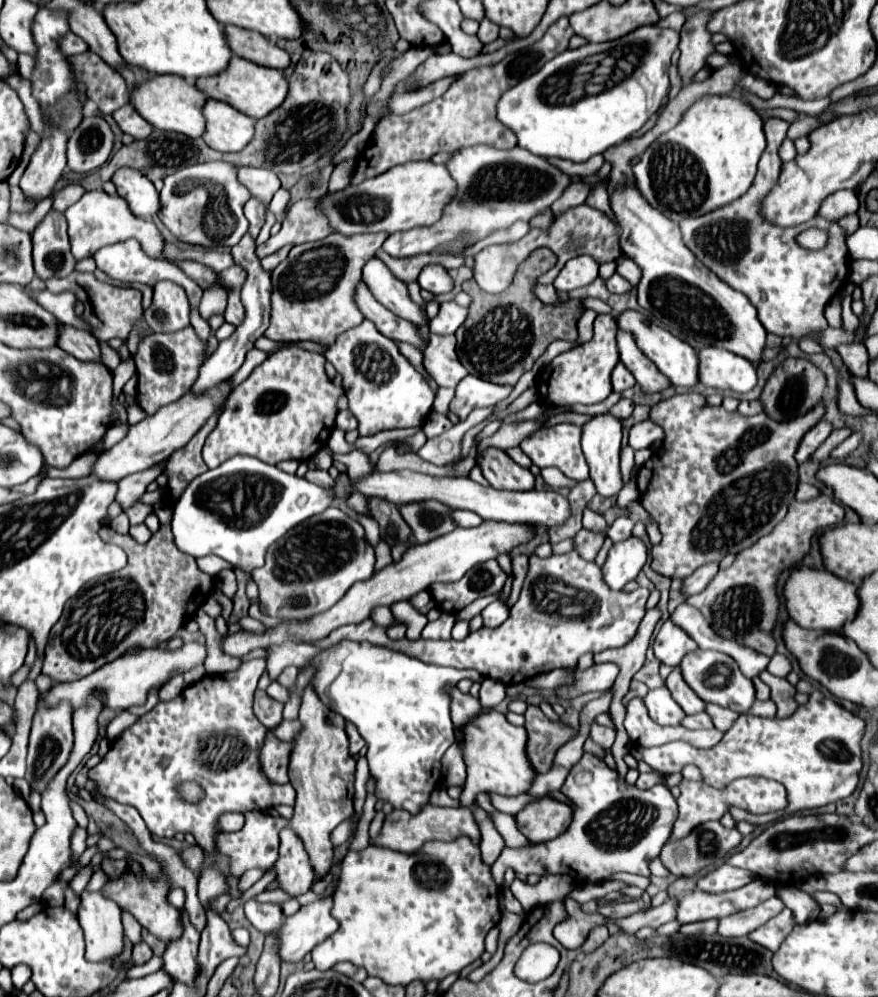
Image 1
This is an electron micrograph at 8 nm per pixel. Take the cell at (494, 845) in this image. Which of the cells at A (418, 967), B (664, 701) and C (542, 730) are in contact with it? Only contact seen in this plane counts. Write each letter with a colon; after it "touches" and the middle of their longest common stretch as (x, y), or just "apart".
A: touches (481, 856)
B: apart
C: apart

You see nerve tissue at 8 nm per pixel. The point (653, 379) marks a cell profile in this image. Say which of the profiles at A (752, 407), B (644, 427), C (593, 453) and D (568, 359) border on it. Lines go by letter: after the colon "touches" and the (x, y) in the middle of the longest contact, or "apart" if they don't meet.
A: apart
B: apart
C: apart
D: touches (617, 346)

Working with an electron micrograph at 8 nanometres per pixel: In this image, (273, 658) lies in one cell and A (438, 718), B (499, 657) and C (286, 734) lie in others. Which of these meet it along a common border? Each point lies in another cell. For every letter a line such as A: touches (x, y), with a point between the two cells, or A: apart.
A: touches (313, 656)
B: touches (315, 646)
C: apart

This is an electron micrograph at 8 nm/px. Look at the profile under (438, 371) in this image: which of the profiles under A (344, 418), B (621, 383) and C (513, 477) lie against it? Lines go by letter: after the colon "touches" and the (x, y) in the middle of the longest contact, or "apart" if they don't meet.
A: apart
B: apart
C: apart

